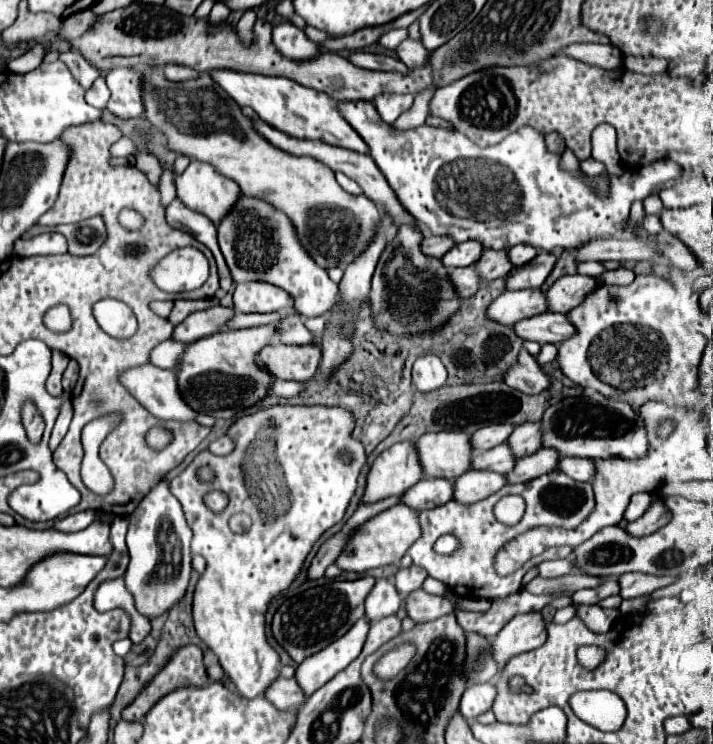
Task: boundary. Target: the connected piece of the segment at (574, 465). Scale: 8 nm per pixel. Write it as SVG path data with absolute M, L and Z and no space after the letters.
M563 457L559 461L559 469L563 469L569 477L577 481L593 481L597 467L591 459L577 459L577 457Z

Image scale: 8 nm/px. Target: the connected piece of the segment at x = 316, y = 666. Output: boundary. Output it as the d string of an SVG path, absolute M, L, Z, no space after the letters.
M361 617L359 623L355 623L355 627L347 631L347 635L343 635L343 639L337 639L335 643L331 643L331 647L319 651L319 655L311 655L311 659L305 659L297 667L295 679L299 681L307 697L359 657L367 631L369 623Z

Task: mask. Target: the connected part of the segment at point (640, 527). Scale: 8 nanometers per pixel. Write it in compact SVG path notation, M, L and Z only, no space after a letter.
M657 499L657 501L653 501L653 505L649 507L649 511L647 511L641 519L637 519L637 521L633 521L633 523L627 523L625 531L627 531L627 535L631 535L631 537L645 537L645 535L651 535L651 533L655 533L657 529L661 529L669 519L671 519L669 511L667 511L667 509L661 505L661 501Z

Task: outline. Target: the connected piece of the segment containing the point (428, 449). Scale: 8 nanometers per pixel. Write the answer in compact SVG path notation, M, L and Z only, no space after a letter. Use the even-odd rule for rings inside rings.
M427 433L417 443L425 477L457 479L471 469L475 451L469 433Z

